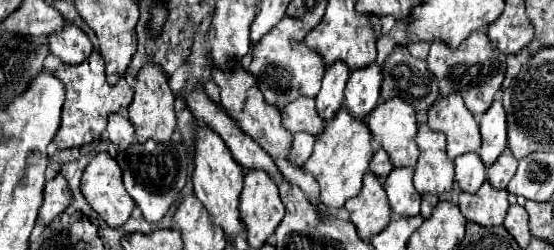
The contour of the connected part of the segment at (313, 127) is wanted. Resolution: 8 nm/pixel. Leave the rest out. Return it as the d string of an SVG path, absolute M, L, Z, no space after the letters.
M299 97L297 101L285 105L281 109L281 117L283 117L285 129L289 129L291 133L307 131L311 135L319 135L325 125L325 121L321 121L321 117L317 117L315 101L309 97Z

